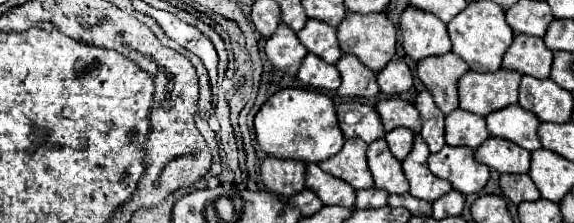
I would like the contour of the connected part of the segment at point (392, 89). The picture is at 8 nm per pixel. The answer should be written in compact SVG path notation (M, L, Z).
M392 59L376 77L378 87L384 95L398 95L412 87L412 73L400 59Z

